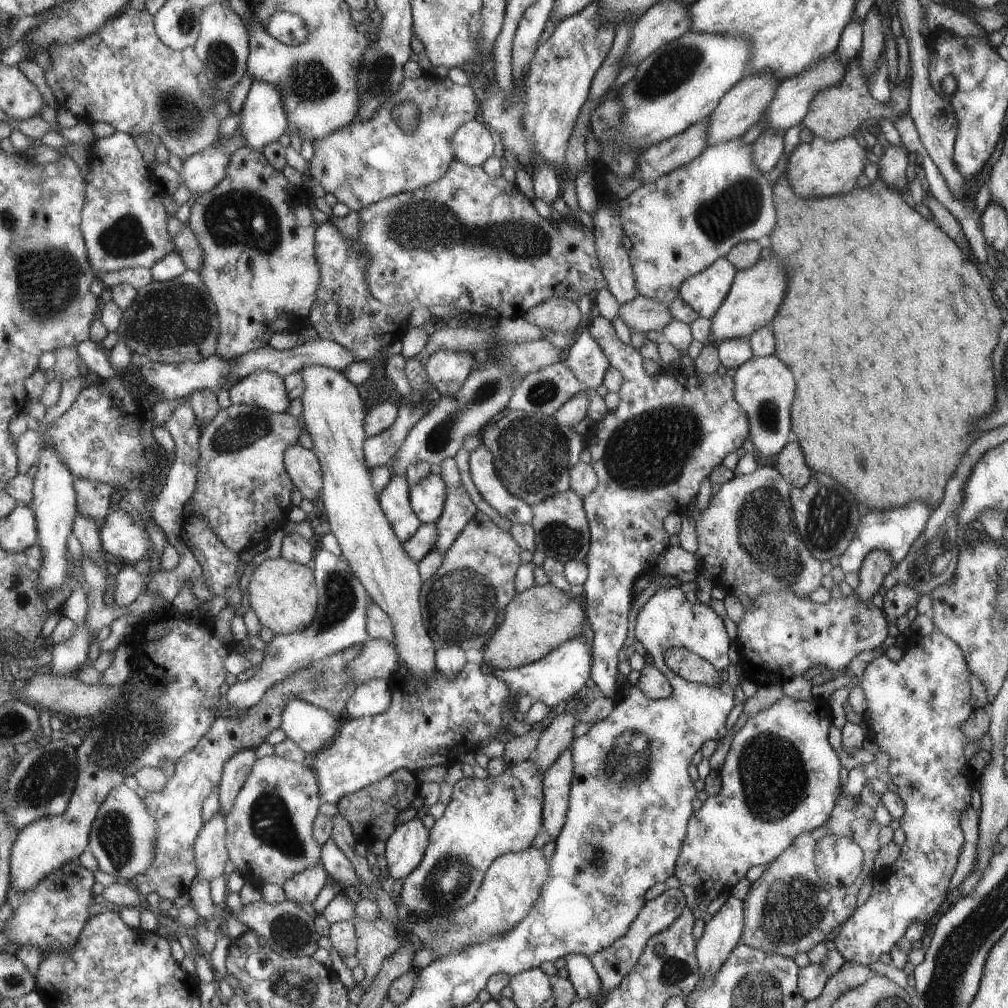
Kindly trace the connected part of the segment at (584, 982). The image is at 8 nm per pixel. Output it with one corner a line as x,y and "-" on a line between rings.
569,953
564,956
568,972
568,980
574,988
577,999
593,999
603,1002
603,988
600,986
600,977
596,969
592,967
592,961
588,957
577,953

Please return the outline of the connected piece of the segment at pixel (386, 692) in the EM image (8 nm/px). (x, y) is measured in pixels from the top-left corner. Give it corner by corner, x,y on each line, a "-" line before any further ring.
387,679
361,683
348,700
346,711
350,718
360,719
386,713
392,705
393,691

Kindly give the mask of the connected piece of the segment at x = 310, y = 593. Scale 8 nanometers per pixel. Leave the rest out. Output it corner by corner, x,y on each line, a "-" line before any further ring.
280,556
263,561
251,574
249,601
261,625
277,635
288,635
309,628
316,619
320,593
316,573
311,565
291,562

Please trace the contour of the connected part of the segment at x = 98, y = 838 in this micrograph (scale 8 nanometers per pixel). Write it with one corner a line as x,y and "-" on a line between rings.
127,784
116,786
110,793
104,803
101,805
97,818
94,820
90,834
90,843
88,849
95,854
100,864
100,870
116,877
117,880
130,883
132,880
143,874
150,868
156,857
156,848
158,844
158,822
151,814
146,802

